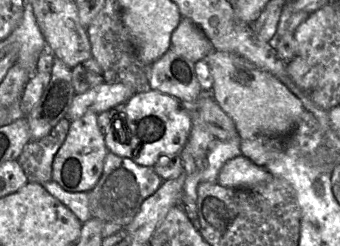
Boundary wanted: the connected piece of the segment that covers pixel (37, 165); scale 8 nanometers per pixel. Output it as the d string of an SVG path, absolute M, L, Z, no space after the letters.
M62 118L48 135L24 146L17 160L29 182L43 184L52 179L52 163L66 139L70 122L68 118Z

